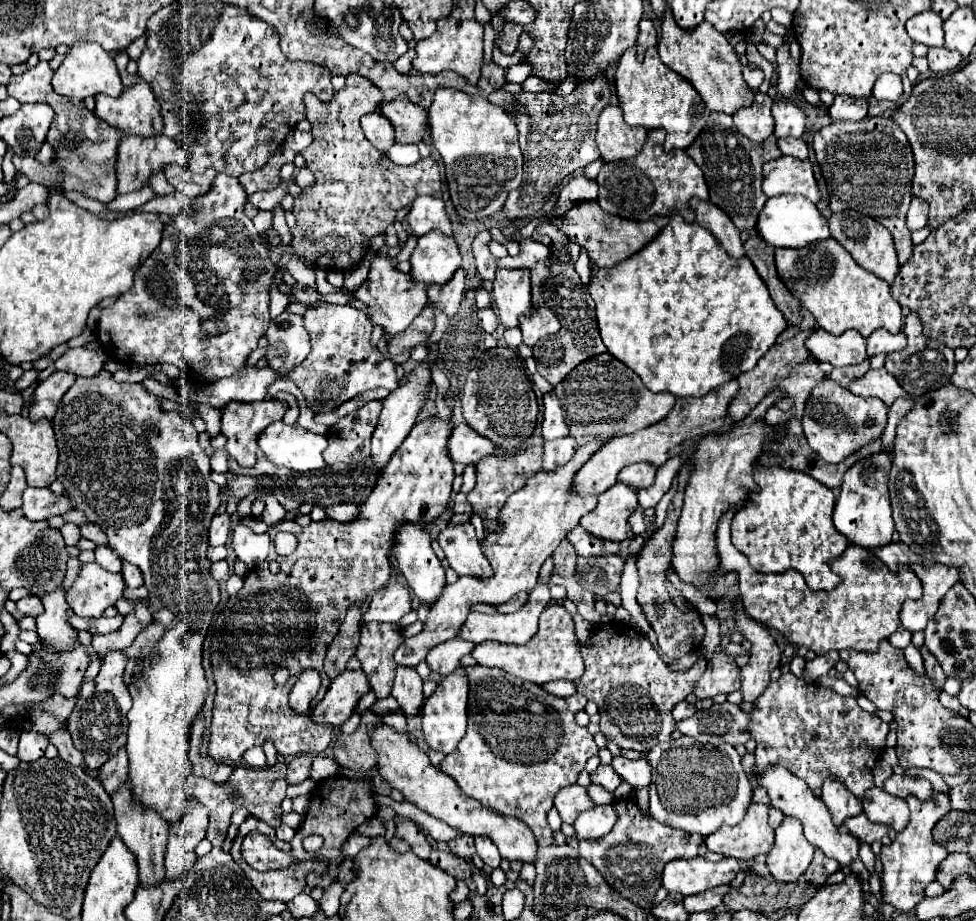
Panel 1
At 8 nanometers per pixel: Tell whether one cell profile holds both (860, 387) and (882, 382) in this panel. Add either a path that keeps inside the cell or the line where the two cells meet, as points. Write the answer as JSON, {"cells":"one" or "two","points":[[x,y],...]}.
{"cells":"one","points":[[871,385]]}

